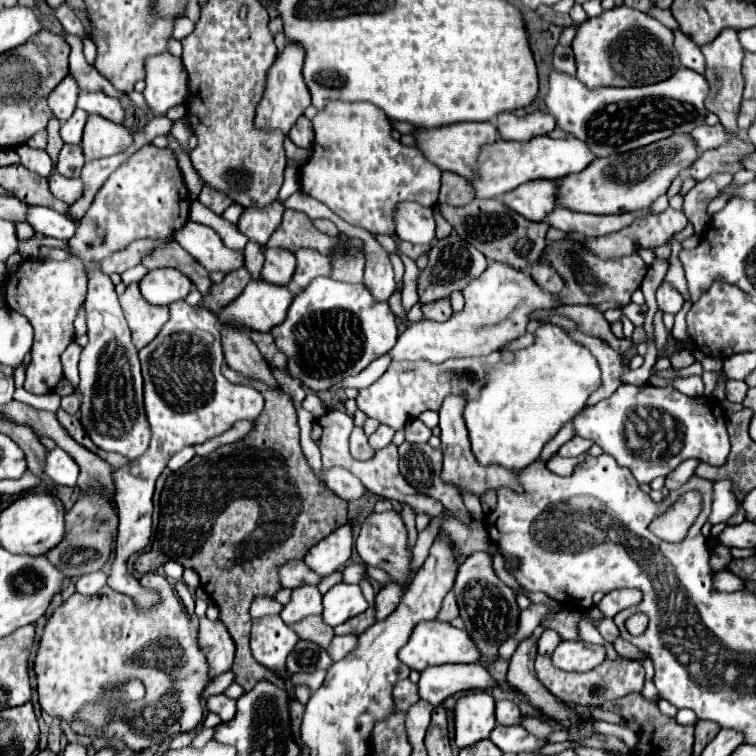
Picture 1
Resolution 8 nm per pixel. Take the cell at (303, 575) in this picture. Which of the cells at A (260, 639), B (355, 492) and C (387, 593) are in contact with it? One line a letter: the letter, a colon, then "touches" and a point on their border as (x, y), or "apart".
A: apart
B: apart
C: apart

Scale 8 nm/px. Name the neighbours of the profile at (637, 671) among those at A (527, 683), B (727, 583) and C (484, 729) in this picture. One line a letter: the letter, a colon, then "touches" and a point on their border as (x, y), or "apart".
A: touches (540, 681)
B: apart
C: apart

